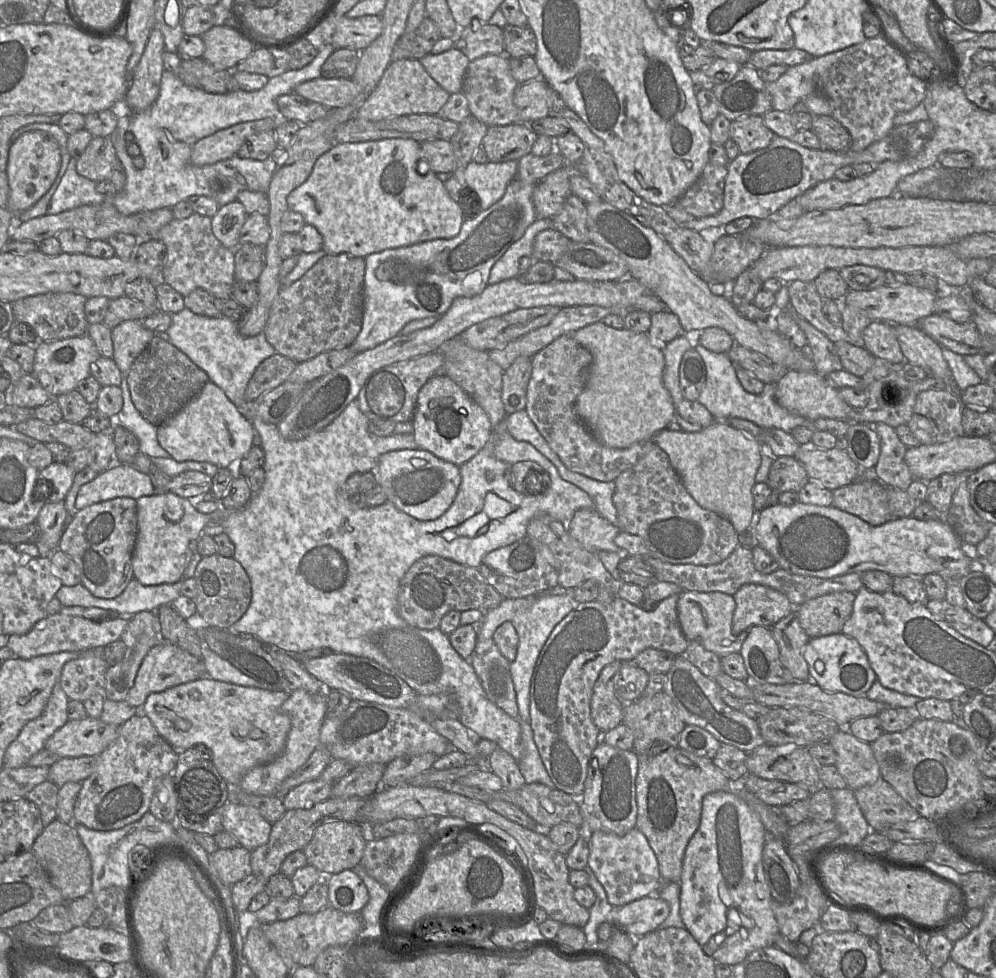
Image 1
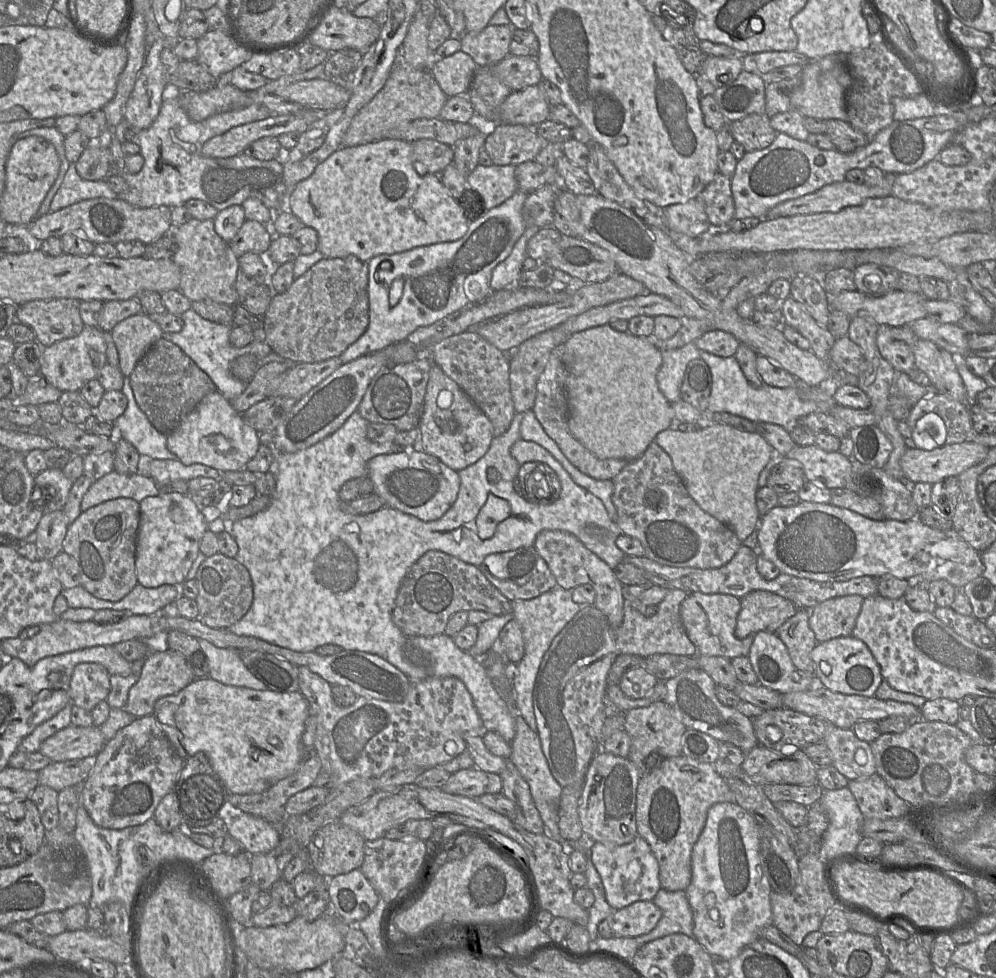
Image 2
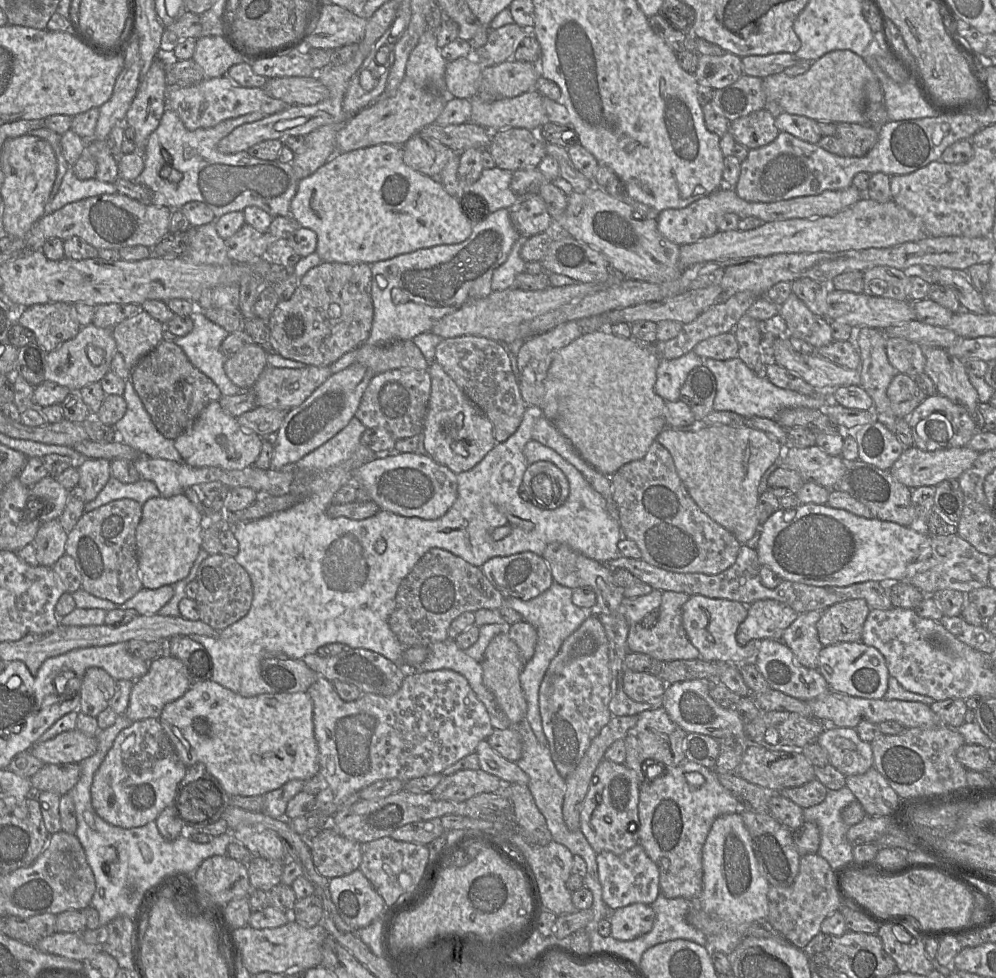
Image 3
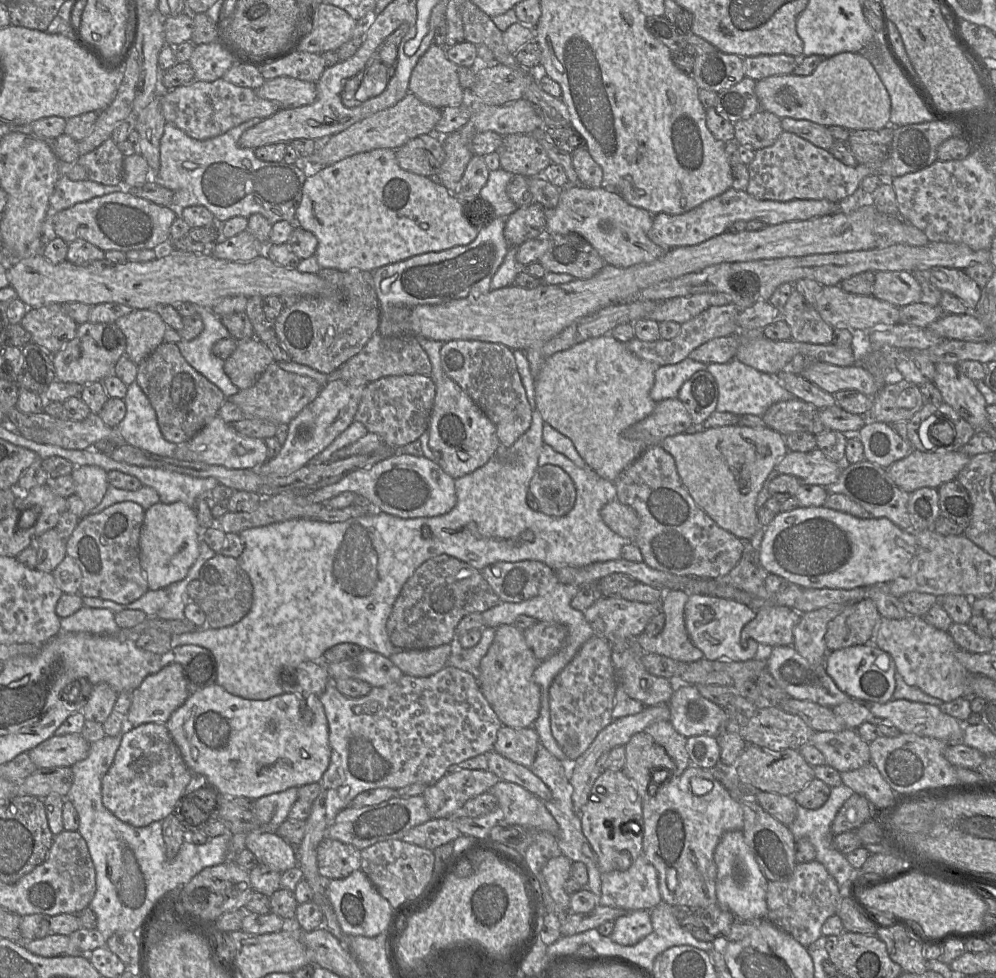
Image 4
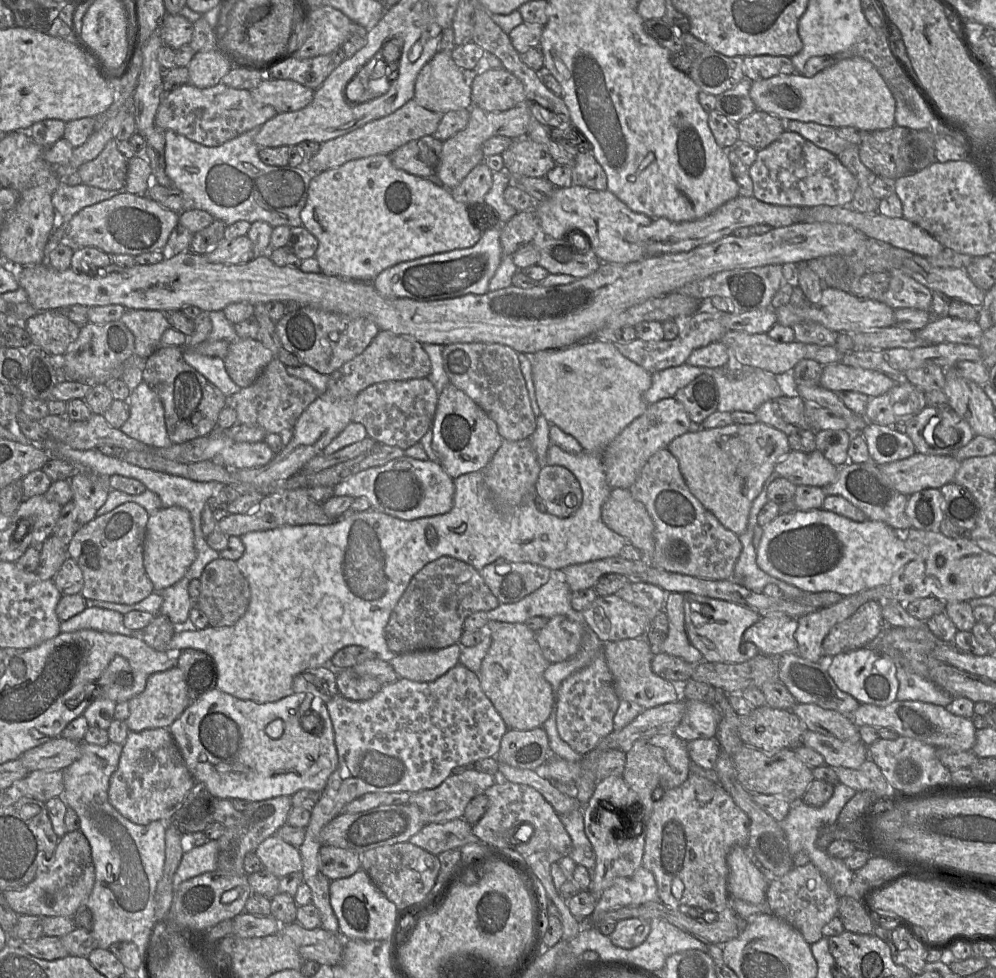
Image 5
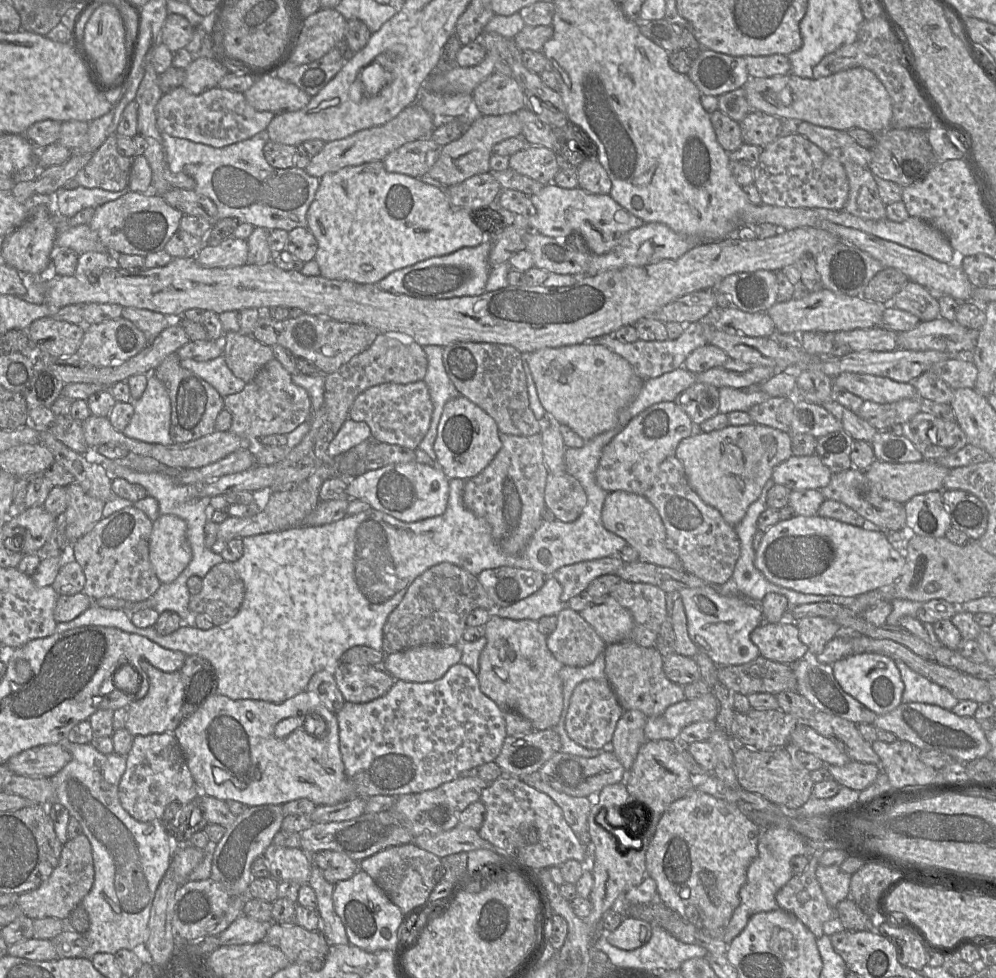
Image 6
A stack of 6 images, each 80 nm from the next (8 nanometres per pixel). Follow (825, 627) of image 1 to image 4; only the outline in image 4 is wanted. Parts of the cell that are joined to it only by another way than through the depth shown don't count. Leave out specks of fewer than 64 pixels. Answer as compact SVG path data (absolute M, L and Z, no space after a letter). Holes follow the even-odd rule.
M872 600L850 603L827 625L824 637L827 653L855 645L873 644L880 618Z

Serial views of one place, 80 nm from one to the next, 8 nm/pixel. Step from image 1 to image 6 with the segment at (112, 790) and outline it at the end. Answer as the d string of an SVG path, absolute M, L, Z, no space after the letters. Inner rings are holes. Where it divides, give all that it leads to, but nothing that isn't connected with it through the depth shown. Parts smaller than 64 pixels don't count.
M172 732L134 736L132 748L126 756L126 770L118 786L120 803L134 819L140 822L169 819L200 794Z

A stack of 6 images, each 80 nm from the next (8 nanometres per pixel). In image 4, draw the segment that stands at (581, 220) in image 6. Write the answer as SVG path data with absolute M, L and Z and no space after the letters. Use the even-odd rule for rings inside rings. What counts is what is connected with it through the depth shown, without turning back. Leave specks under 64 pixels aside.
M567 185L561 188L557 206L545 209L545 217L547 236L579 235L597 251L605 265L627 268L653 262L666 252L648 237L654 215L630 205L618 192L606 187Z

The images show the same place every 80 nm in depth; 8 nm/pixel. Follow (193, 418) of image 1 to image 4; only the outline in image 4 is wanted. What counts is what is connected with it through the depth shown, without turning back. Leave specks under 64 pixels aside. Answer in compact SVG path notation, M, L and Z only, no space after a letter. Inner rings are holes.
M216 415L204 428L187 442L177 445L174 457L178 460L205 462L228 469L256 469L268 461L268 450L263 439L239 434L231 423Z

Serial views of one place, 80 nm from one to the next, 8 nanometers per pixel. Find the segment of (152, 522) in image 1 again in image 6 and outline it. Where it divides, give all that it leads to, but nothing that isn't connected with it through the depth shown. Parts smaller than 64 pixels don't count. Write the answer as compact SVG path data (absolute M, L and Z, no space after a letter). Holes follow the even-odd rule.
M159 515L153 521L149 557L162 584L173 582L183 572L192 559L183 519L175 515Z

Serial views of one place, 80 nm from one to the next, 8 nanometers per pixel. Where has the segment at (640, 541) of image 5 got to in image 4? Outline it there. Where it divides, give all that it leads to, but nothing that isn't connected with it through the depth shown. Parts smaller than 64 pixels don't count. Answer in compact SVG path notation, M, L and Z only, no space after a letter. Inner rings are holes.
M617 499L604 505L601 516L605 524L629 542L634 542L638 534L640 519L636 511Z

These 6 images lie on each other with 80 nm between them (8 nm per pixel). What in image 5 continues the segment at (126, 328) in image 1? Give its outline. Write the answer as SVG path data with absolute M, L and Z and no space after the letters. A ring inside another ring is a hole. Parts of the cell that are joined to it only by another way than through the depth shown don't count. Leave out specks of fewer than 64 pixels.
M127 309L120 319L134 335L134 355L147 359L160 346L160 339L170 327L164 312Z

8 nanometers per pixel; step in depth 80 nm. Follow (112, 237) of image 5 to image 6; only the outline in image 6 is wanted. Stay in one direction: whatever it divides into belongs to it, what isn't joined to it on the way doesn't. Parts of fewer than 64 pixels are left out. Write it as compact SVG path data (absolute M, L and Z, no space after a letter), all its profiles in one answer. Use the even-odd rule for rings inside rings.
M131 192L97 208L89 227L97 233L108 251L114 254L147 256L164 250L174 233L179 230L183 213L170 206L162 196Z

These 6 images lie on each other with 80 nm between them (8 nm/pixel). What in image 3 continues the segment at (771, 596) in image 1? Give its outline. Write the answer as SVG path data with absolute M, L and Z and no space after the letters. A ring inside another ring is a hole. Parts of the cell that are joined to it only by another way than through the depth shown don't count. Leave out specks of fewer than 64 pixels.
M772 599L757 600L747 608L747 617L736 632L736 640L740 645L752 639L782 640L785 629L800 614L790 606Z

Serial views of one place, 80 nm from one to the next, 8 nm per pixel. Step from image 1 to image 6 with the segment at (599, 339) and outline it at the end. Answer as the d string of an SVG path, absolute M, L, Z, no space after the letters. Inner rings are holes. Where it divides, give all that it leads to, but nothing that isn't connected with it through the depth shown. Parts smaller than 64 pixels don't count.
M592 342L543 348L526 357L545 411L560 424L575 431L586 442L618 426L620 412L636 397L645 381L635 374L625 358L603 345Z

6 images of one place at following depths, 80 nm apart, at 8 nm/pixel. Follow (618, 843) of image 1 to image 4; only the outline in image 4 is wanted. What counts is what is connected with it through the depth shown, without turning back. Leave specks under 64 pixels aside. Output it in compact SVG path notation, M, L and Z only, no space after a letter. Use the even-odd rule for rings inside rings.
M643 854L625 871L601 873L601 906L651 911L661 901L657 870Z

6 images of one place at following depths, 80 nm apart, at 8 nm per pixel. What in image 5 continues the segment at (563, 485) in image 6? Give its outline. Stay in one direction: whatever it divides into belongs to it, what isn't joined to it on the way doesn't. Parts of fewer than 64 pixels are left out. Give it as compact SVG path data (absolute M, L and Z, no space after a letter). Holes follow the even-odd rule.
M545 465L541 468L536 495L545 503L547 513L559 518L573 515L583 501L583 491L578 479L559 465Z

